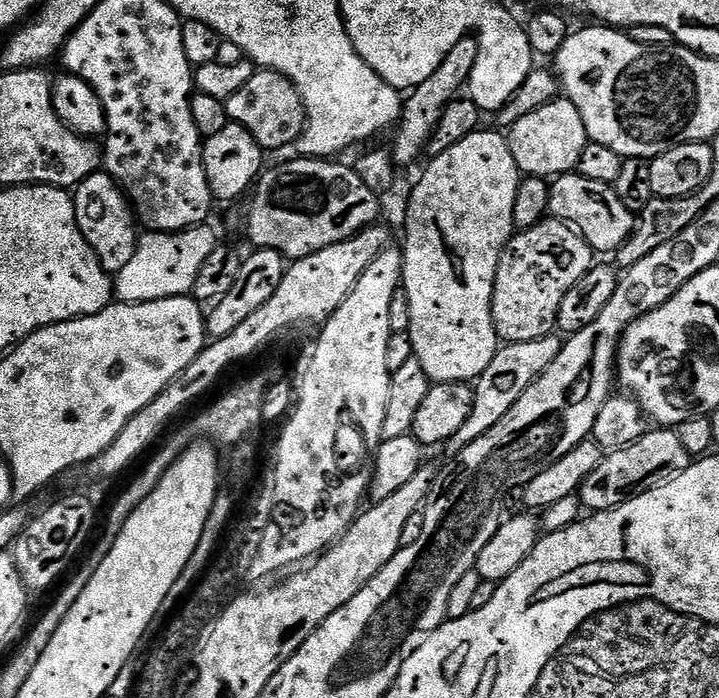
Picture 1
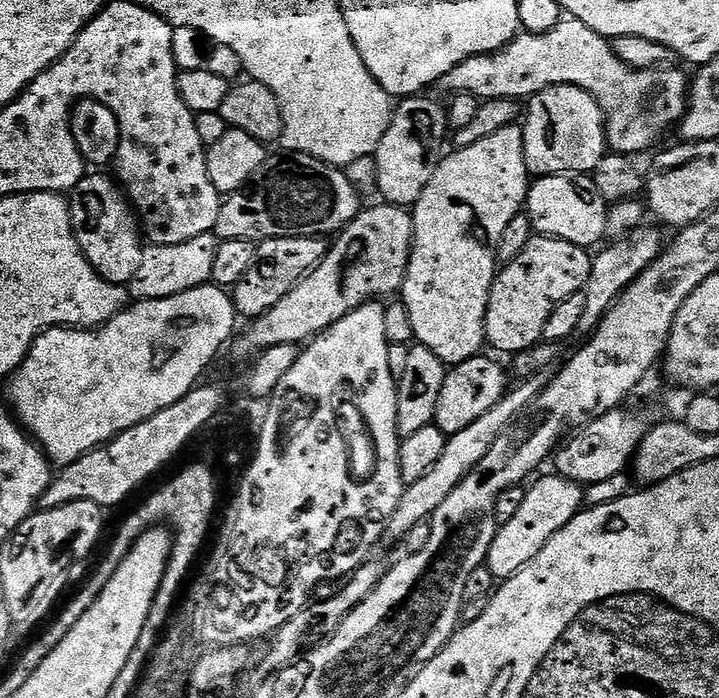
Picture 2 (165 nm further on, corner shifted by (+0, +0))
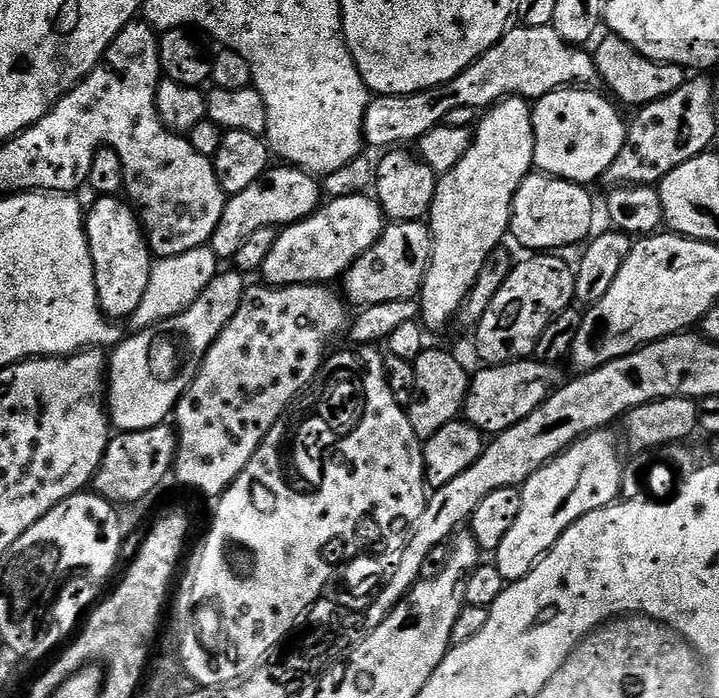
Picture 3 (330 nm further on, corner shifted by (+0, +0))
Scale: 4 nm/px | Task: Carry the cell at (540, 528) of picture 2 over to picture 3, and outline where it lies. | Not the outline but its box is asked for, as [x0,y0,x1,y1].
[494,430,625,582]

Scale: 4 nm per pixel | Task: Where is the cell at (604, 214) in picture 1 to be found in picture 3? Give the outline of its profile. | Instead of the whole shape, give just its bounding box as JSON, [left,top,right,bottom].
[511,174,592,254]

